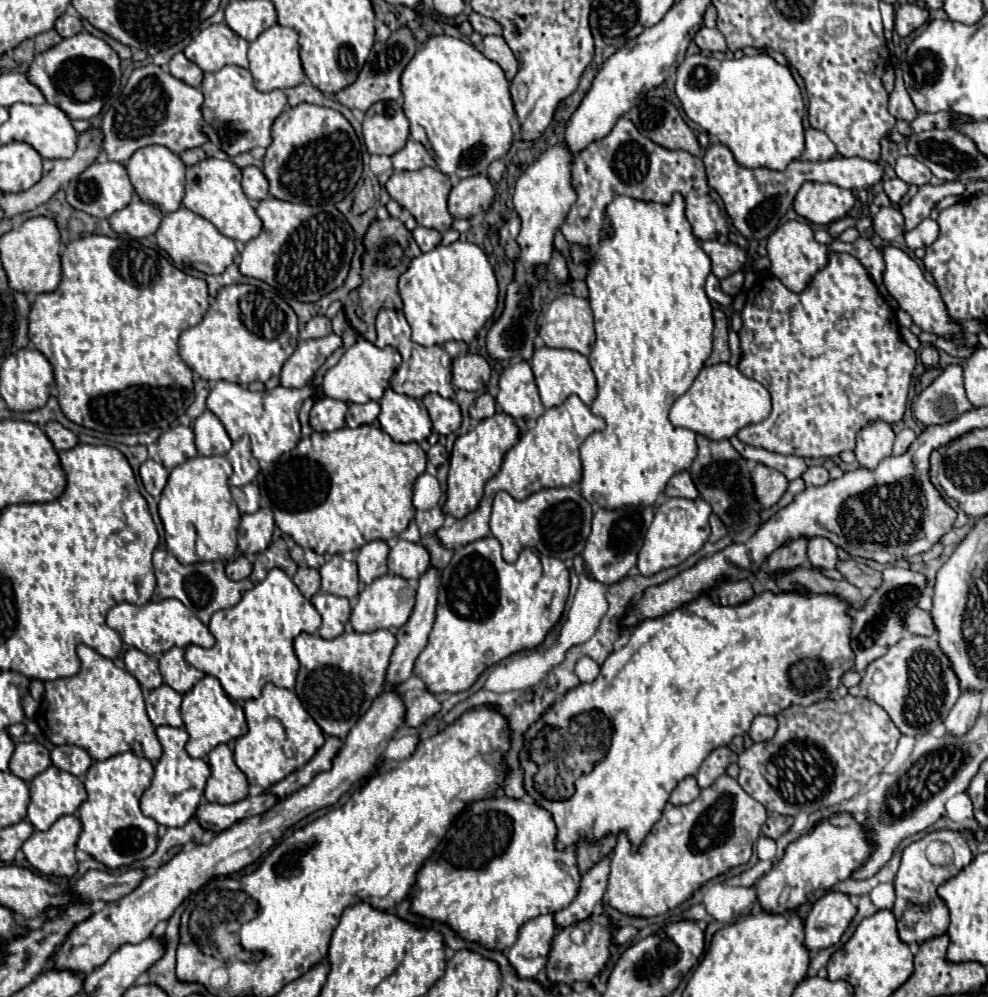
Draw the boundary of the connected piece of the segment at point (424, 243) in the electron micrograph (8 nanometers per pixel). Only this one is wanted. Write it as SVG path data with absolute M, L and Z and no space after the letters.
M416 226L412 230L412 236L418 242L418 246L420 246L422 252L430 252L430 250L434 250L442 242L442 234L438 230L424 228L424 226Z

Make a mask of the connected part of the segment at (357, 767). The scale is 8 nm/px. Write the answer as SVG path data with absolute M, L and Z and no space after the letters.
M382 692L372 708L358 720L358 724L348 732L344 738L344 744L340 752L332 760L332 768L328 772L318 774L306 788L300 788L294 792L294 796L288 796L286 800L278 802L274 808L264 812L262 816L252 816L250 820L240 820L238 824L222 830L210 844L198 844L190 850L178 852L168 864L160 866L156 876L144 878L140 886L126 894L124 898L110 902L104 906L104 910L92 914L92 918L80 922L66 942L56 952L56 964L54 968L70 968L74 972L88 974L96 966L104 964L112 952L118 950L122 944L138 944L146 940L154 926L162 920L168 920L174 910L198 888L202 888L206 882L218 876L230 876L240 872L242 868L254 864L262 854L266 854L270 848L274 848L284 832L298 824L302 818L310 816L312 812L334 806L342 794L350 790L354 782L364 778L372 772L378 758L386 750L390 738L394 732L404 724L404 708L400 700L400 692Z

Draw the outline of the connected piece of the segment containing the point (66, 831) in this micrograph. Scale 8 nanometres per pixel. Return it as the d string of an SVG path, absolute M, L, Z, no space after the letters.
M62 816L58 818L50 830L46 832L34 832L22 846L22 852L26 856L26 860L40 872L46 876L58 876L58 878L72 878L74 872L78 870L78 860L74 856L76 852L76 840L82 832L82 824L76 816Z

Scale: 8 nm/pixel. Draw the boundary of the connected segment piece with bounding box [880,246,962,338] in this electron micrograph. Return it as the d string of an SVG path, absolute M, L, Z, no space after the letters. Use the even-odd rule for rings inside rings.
M884 246L884 248L880 248L880 254L882 254L884 264L886 264L884 274L882 274L884 286L898 300L900 308L906 310L912 316L916 326L920 326L924 332L934 332L934 334L938 334L942 338L950 338L952 334L960 334L962 332L958 324L950 322L950 316L946 312L946 306L944 306L944 302L940 298L938 288L932 286L924 278L924 272L920 270L920 266L904 250L894 248L894 246ZM900 284L904 284L904 286L900 286Z

